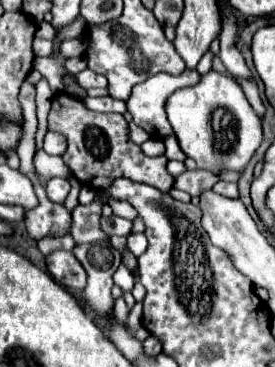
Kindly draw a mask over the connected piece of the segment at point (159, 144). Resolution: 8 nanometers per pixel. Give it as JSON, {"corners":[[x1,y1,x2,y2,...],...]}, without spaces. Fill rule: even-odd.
{"corners":[[150,138,141,145,141,149,145,155,150,157,163,155,165,153,165,145,162,139]]}

